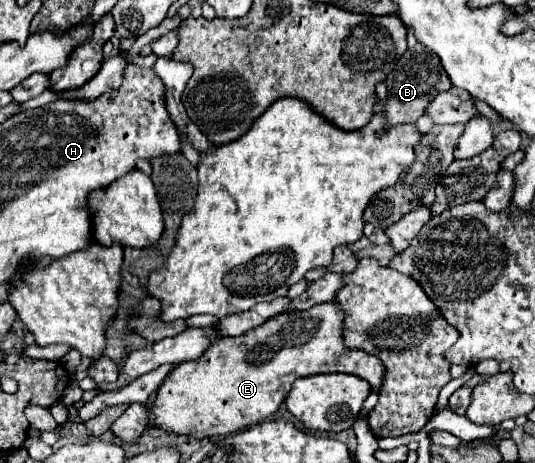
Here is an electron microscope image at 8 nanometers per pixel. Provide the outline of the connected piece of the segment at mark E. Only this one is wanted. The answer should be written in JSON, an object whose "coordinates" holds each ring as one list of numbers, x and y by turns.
{"coordinates":[[335,302,273,316,237,338,217,338,201,358,177,364,155,392,151,404,131,404,113,422,111,430,125,442,137,440,147,426,197,440,233,434,269,420,287,398,293,380,321,372,349,372,367,380,373,392,381,388,385,372,377,358,361,350,345,350,341,342,341,310,337,310]]}

